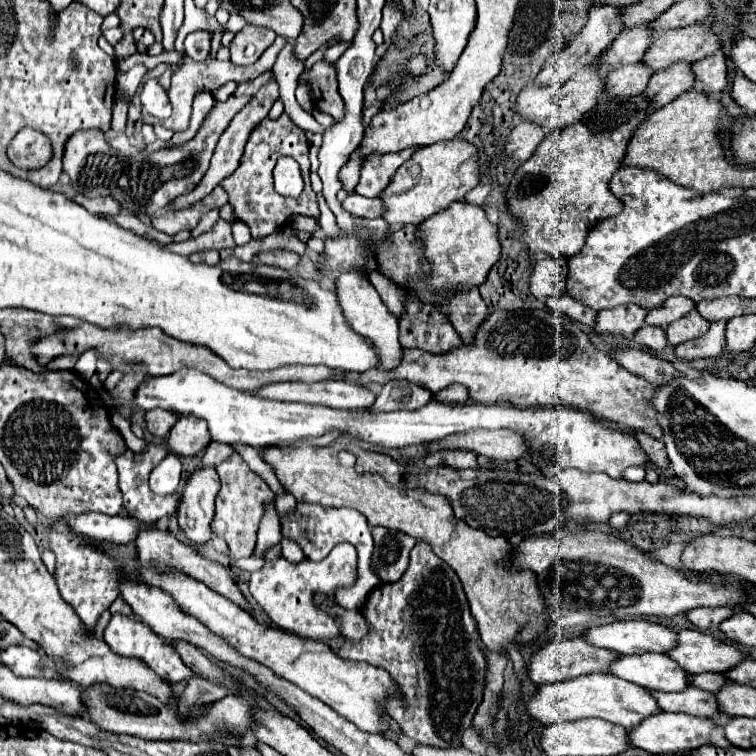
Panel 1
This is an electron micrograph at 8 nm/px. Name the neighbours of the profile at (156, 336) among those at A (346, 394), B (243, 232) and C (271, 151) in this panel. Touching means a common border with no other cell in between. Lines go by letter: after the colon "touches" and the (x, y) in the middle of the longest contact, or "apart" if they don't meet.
A: touches (299, 381)
B: apart
C: apart

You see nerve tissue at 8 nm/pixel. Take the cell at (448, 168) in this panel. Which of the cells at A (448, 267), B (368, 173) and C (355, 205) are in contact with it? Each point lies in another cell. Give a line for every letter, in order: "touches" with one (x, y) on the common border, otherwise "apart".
A: touches (441, 209)
B: touches (397, 169)
C: touches (383, 204)

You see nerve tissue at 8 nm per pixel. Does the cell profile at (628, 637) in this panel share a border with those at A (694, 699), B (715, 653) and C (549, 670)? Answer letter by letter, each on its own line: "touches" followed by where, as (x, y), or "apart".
A: apart
B: touches (676, 643)
C: touches (600, 646)

